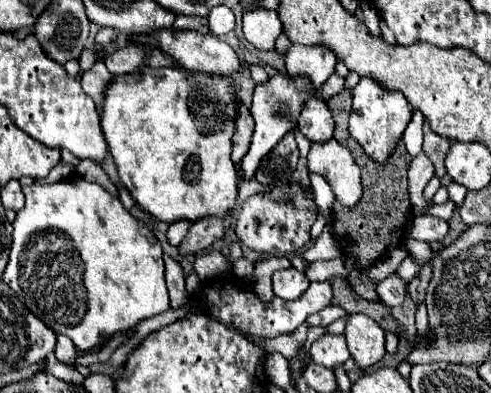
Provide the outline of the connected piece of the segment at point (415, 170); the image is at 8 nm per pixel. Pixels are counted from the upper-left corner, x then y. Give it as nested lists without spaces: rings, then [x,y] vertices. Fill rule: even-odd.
[[[419,153],[411,161],[411,167],[409,167],[409,193],[413,197],[413,213],[415,215],[419,215],[427,205],[427,201],[423,199],[423,189],[433,175],[435,175],[433,163],[423,153]]]

